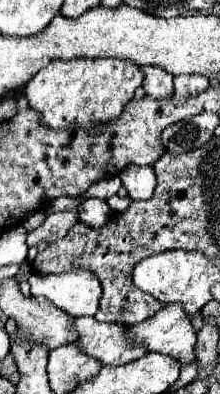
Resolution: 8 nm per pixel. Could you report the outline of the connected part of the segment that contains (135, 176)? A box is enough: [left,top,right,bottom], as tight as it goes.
[119,165,155,199]

